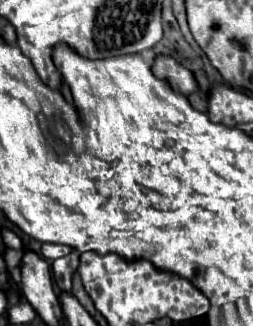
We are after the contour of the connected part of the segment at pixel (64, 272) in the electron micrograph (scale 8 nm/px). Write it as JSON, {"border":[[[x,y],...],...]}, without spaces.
{"border":[[[71,251],[67,257],[59,257],[53,261],[51,265],[53,269],[53,279],[55,285],[61,291],[69,291],[71,293],[71,283],[73,283],[73,273],[79,269],[79,253]]]}

